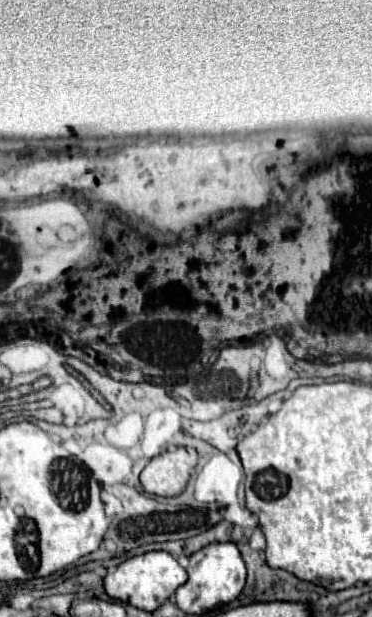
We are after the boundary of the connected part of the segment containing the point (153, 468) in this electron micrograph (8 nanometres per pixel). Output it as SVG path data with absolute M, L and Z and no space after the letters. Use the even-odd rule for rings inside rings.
M176 447L154 457L144 471L140 481L146 493L158 497L180 495L198 463L198 453L188 447Z

